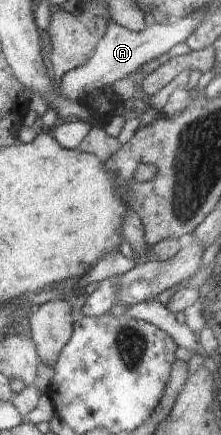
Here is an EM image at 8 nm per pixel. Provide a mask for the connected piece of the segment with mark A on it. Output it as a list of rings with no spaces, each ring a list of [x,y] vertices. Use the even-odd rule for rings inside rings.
[[[184,16],[178,20],[170,20],[167,24],[147,26],[142,31],[134,33],[114,23],[110,17],[107,20],[107,31],[101,40],[97,40],[96,48],[88,63],[78,69],[69,71],[57,85],[59,93],[69,100],[81,102],[84,95],[92,88],[113,86],[116,81],[134,75],[140,68],[154,58],[167,55],[170,49],[177,44],[184,43],[185,39],[200,25],[197,16]]]

